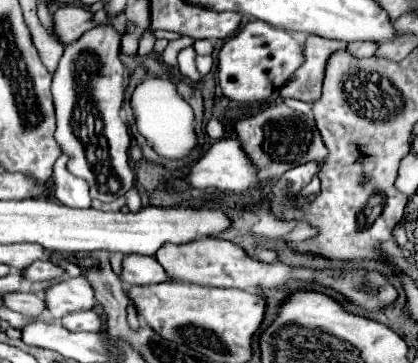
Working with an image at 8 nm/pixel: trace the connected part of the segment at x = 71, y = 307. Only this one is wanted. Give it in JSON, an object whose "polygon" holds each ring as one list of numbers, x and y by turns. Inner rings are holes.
{"polygon":[[61,278,45,290,45,310,59,320,75,310,89,310,95,304,93,288,85,278]]}

